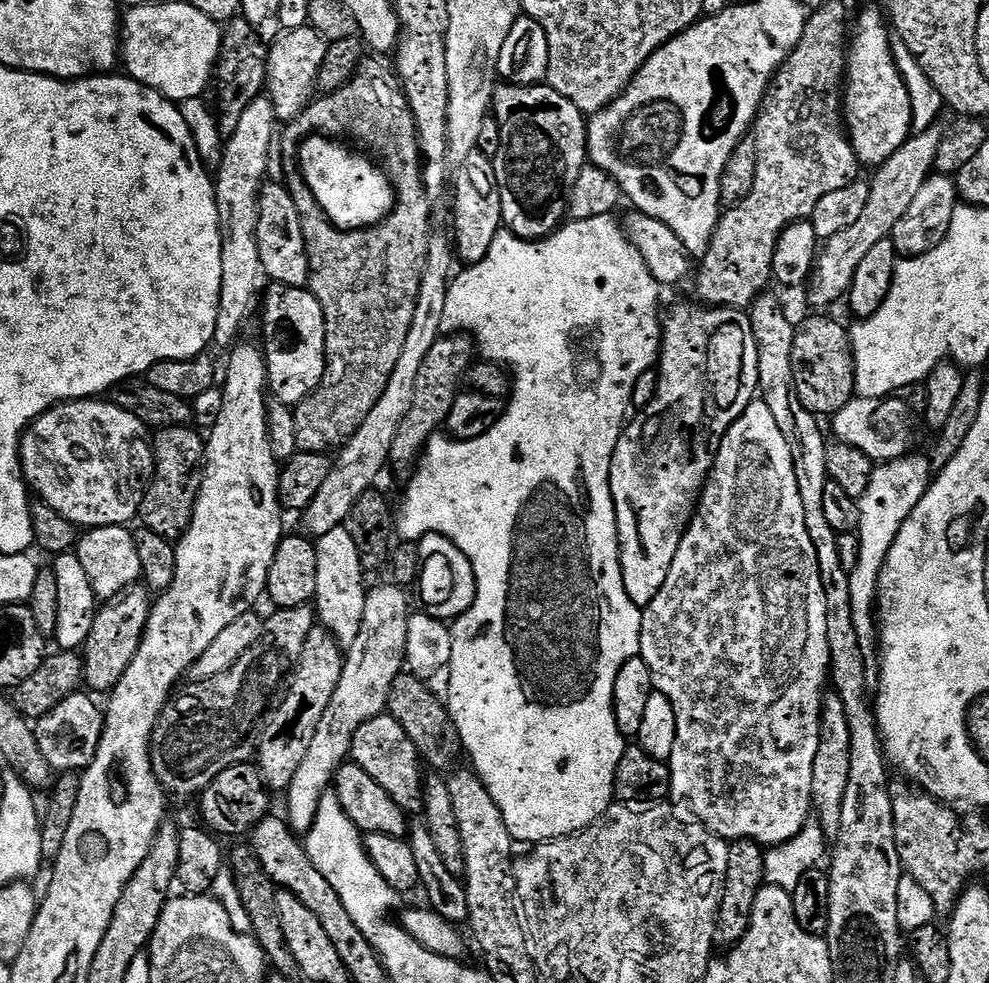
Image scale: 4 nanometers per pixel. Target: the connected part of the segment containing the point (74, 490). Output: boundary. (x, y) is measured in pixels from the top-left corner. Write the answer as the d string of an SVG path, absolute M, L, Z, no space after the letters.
M104 398L66 400L46 410L29 427L20 439L20 468L29 489L36 492L43 503L48 504L62 518L66 518L77 529L105 528L106 526L128 526L138 516L138 500L134 495L120 496L120 483L128 476L132 464L132 443L146 432L146 425L134 414L122 410Z

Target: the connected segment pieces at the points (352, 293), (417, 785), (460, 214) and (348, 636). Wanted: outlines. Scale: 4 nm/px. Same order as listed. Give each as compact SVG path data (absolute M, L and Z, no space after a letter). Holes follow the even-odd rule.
M364 58L362 61L360 61L360 64L356 68L356 72L353 74L351 80L348 80L344 86L342 86L340 89L337 90L337 92L332 92L328 95L321 95L320 97L317 97L316 99L313 99L307 107L301 112L298 117L294 118L288 123L285 123L280 130L279 136L278 136L278 154L280 152L283 162L282 162L282 168L284 170L284 174L286 178L284 178L285 185L288 189L288 193L290 194L290 198L294 198L294 206L298 206L298 218L302 222L302 238L306 240L306 254L308 255L308 283L307 287L315 294L315 296L318 298L318 302L322 306L322 314L324 315L324 321L326 322L326 370L324 371L324 377L322 378L322 382L320 383L317 388L314 389L313 392L311 392L305 400L302 401L302 403L295 405L294 411L296 413L296 417L294 418L294 430L298 434L298 449L301 452L323 452L325 454L331 453L333 450L339 450L344 447L345 444L348 443L348 439L356 433L358 430L358 426L362 422L366 422L366 414L370 414L370 410L374 410L374 402L378 402L378 398L382 398L382 390L386 390L386 382L390 382L390 374L394 374L394 365L398 362L399 356L402 355L402 346L403 344L406 343L406 334L410 334L410 322L414 322L414 306L418 306L418 288L422 286L422 274L426 270L426 254L428 253L428 250L430 248L430 238L432 237L432 233L434 231L434 225L432 225L432 204L434 204L433 197L429 196L428 191L426 190L426 186L424 185L424 169L422 167L422 157L420 155L420 139L417 138L416 136L416 123L414 122L414 114L410 110L410 102L407 100L407 98L404 97L404 86L403 84L400 83L400 77L396 75L395 71L391 67L388 68L386 65L383 64L382 61L383 59L380 58L372 58L376 60L369 60L369 58ZM311 135L326 135L330 138L337 138L337 139L345 139L344 136L349 136L350 139L356 140L362 144L365 144L366 147L369 148L367 151L371 153L373 157L379 163L382 165L383 169L385 172L388 173L388 179L391 180L392 182L392 187L396 193L396 203L392 205L392 211L389 212L388 216L380 221L379 224L373 224L371 228L357 228L355 230L345 230L342 228L337 228L335 224L333 224L332 219L324 213L322 210L322 206L318 206L318 198L314 198L314 194L310 190L310 186L308 185L307 182L304 180L304 176L302 173L299 172L299 146L302 142L302 140L308 136Z
M385 714L364 722L355 732L349 755L351 761L362 766L366 774L374 778L374 782L378 782L404 812L410 816L423 813L424 766L414 742L407 737L406 732L393 716Z
M480 151L472 152L470 158L455 169L454 188L455 184L456 201L452 204L452 224L456 227L454 251L461 265L471 266L486 258L495 236L502 229L502 202L491 159Z
M345 525L335 527L329 533L317 537L318 554L317 581L315 582L314 610L317 621L334 634L341 647L352 645L362 624L366 606L368 586L364 584L366 570L361 566L361 556L354 544L354 538Z

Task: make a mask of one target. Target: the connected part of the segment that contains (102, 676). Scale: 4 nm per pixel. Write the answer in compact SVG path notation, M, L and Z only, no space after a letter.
M133 586L123 596L105 603L97 611L94 626L90 626L88 640L82 649L84 684L93 693L111 693L122 678L122 674L126 674L130 662L134 662L134 654L138 654L138 646L144 637L146 622L152 613L153 603L153 597L147 588Z

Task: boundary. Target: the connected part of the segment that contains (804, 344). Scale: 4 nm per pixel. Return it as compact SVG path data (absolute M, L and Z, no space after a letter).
M828 314L814 315L818 316L812 316L809 320L802 321L796 328L794 350L792 351L794 386L798 398L807 412L811 412L817 418L831 418L856 396L856 363L852 357L852 338L847 327L843 328L838 321L824 316Z

